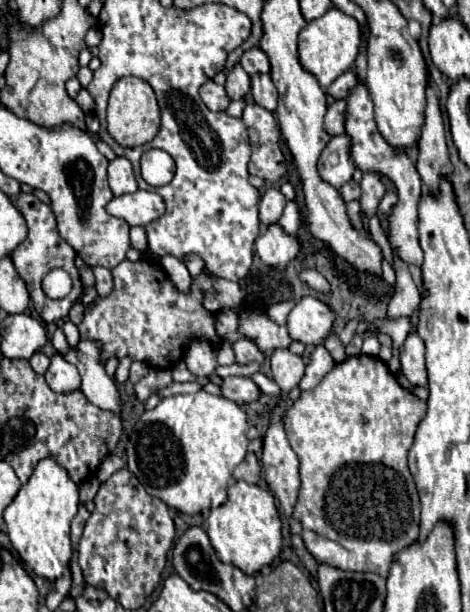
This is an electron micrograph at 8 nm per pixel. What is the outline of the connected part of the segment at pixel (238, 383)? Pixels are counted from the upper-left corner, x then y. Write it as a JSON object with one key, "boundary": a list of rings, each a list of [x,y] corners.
{"boundary":[[[228,376],[222,384],[222,396],[228,400],[234,400],[236,404],[252,404],[260,400],[260,388],[250,378],[238,378]]]}

